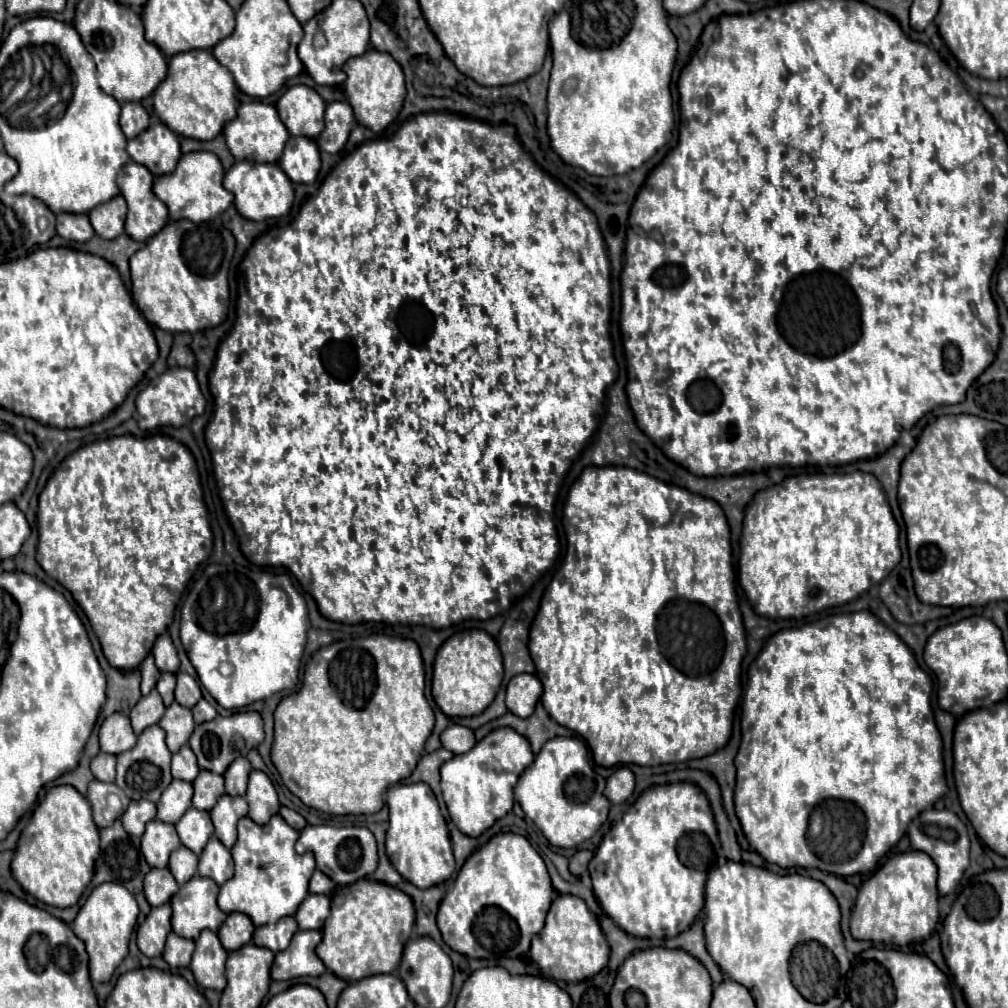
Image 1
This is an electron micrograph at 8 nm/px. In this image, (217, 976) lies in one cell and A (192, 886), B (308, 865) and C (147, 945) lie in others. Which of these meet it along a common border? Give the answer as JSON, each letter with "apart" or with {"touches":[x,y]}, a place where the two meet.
{"A":{"touches":[203,930]},"B":"apart","C":"apart"}

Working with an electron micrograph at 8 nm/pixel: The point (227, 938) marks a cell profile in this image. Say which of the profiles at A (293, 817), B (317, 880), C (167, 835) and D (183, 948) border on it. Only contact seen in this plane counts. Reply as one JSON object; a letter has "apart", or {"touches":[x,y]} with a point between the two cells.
{"A":"apart","B":"apart","C":"apart","D":"apart"}

